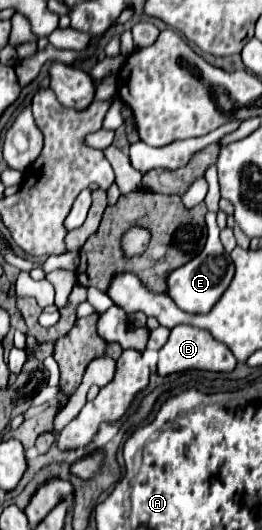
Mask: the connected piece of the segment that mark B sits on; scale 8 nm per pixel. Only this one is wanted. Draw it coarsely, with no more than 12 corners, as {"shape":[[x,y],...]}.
{"shape":[[176,326],[158,352],[162,378],[232,372],[232,352],[210,332]]}

